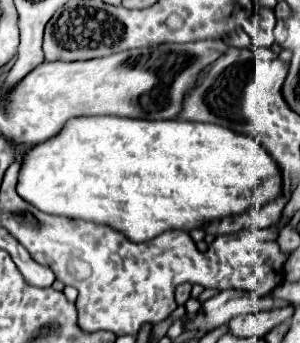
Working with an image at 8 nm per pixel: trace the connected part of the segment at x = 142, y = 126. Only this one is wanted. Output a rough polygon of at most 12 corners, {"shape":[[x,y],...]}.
{"shape":[[78,117],[16,191],[132,241],[284,195],[252,137]]}

